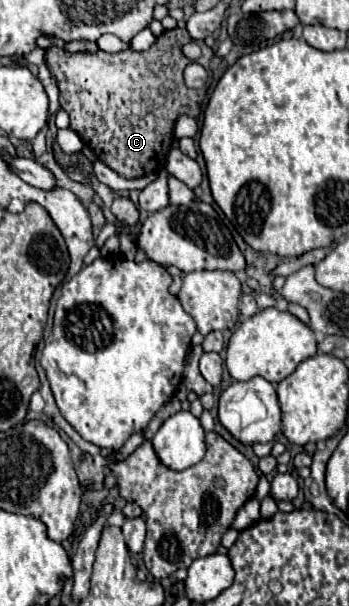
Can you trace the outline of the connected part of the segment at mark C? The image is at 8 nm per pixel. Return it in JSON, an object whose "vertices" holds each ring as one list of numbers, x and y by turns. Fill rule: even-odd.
{"vertices":[[183,28,165,30,157,42,145,50,123,50,117,54,107,54,103,50,91,52,77,52,69,54,61,46,47,48,45,62,49,72,55,76,59,86,59,104,71,118,71,130,81,136,81,140,93,150,93,154,107,164,111,170,115,170,123,178,139,178,149,172,159,172,165,168,167,154,173,144,173,126,175,120,183,114,187,116,199,116,201,102,205,96,205,90,191,90,183,82,181,74,181,48,183,44,191,42,193,38]]}

